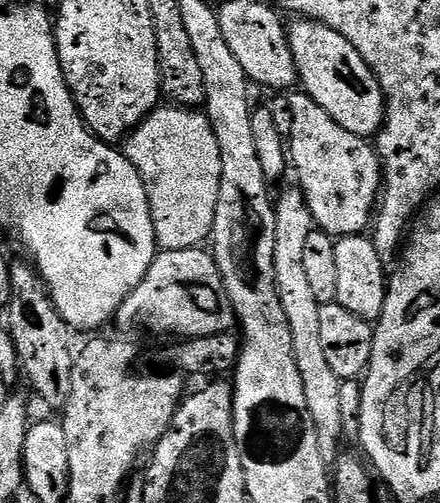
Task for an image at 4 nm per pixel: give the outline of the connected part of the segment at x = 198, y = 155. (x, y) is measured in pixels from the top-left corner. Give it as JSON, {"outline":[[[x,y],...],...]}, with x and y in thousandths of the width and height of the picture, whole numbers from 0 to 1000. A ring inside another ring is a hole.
{"outline":[[[364,211],[286,270],[286,284],[289,316],[316,338],[316,350],[334,368],[355,485],[375,499],[468,485],[493,423],[493,392],[502,384],[502,296],[468,227],[452,217]]]}

